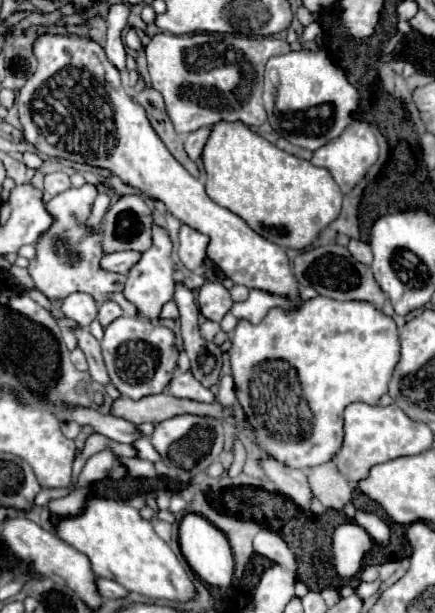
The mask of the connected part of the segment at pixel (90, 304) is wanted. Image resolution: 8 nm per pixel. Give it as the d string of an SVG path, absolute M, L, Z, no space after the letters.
M74 292L74 294L70 294L70 296L64 300L62 312L64 312L68 318L76 320L80 326L88 328L90 322L92 322L92 320L96 318L96 314L98 314L98 304L94 302L94 298L92 298L90 294L86 294L86 292Z

